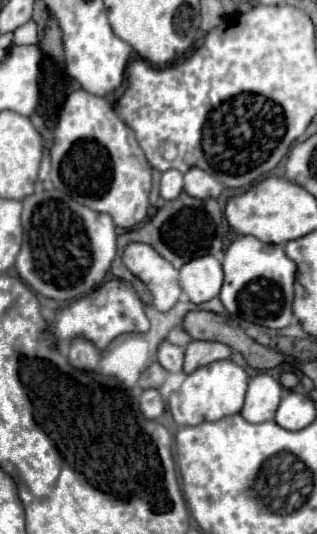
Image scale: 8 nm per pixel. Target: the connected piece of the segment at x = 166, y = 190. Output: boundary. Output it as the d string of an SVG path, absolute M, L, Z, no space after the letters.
M169 169L161 177L161 197L175 199L183 191L183 173L177 169Z

